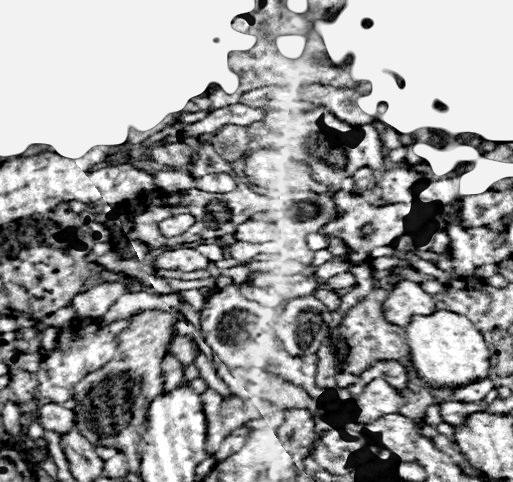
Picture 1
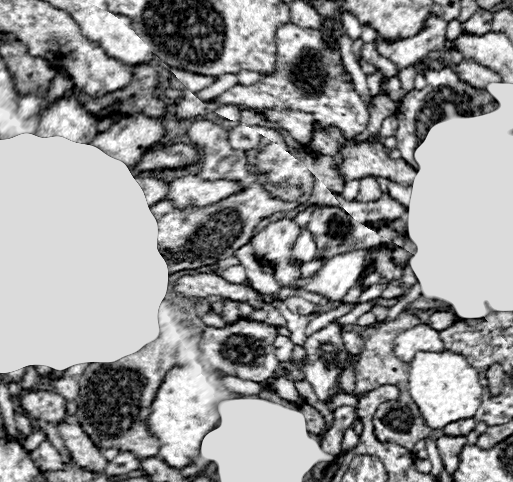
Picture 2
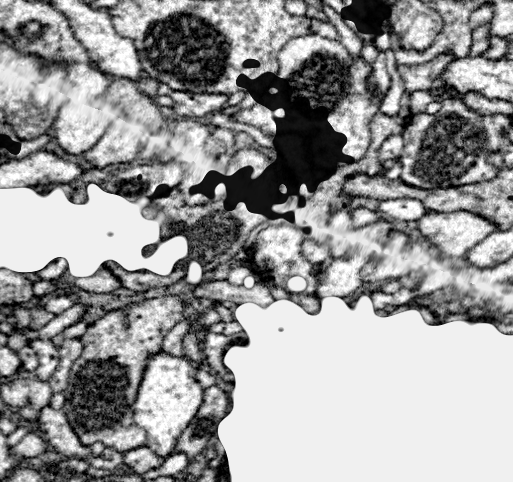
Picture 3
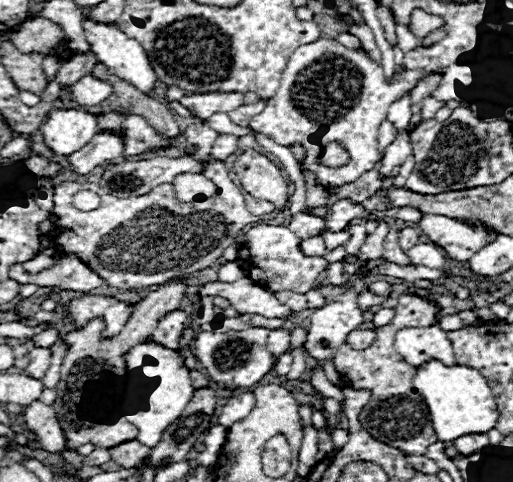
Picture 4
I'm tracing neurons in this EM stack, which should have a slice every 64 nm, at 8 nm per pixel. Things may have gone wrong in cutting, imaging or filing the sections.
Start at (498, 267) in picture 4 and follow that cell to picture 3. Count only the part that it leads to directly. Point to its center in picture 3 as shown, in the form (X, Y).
(500, 246)

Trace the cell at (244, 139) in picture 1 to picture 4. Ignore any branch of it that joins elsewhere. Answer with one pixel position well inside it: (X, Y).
(226, 145)

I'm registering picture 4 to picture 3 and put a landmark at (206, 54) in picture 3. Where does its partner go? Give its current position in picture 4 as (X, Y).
(215, 58)

